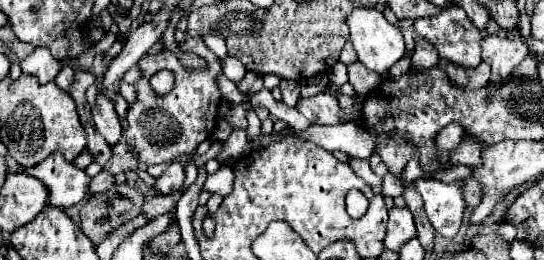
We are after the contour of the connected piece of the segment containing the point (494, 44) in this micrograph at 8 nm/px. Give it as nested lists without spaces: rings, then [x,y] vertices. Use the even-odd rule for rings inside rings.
[[[501,35],[483,37],[483,61],[491,65],[491,75],[495,79],[505,79],[511,71],[527,57],[527,47],[523,41],[507,39]]]

